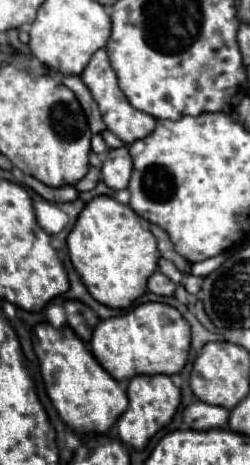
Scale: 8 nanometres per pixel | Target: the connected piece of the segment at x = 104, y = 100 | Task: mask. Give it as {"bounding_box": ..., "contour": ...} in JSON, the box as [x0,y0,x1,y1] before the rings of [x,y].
{"bounding_box":[81,49,155,145],"contour":[[[99,49],[99,51],[91,57],[91,61],[89,61],[89,65],[85,67],[81,79],[83,79],[83,83],[89,87],[93,99],[97,101],[99,111],[101,111],[101,117],[103,117],[103,123],[105,123],[107,129],[113,131],[123,143],[131,145],[133,141],[143,139],[145,135],[149,135],[149,133],[153,131],[153,127],[155,127],[155,117],[151,117],[151,115],[147,115],[147,113],[135,109],[135,107],[131,107],[131,103],[127,101],[125,93],[123,93],[123,91],[119,89],[119,85],[117,85],[117,75],[113,73],[113,69],[111,69],[111,65],[109,65],[109,59],[107,59],[105,49]]]}

